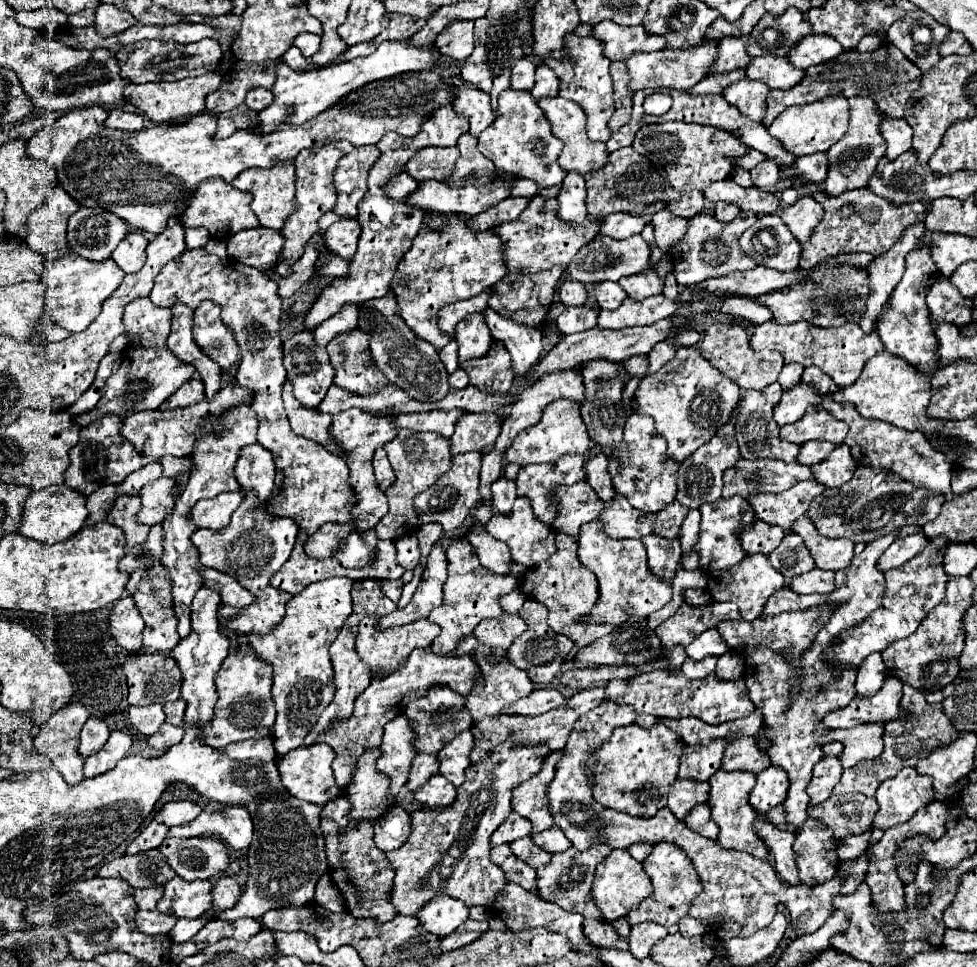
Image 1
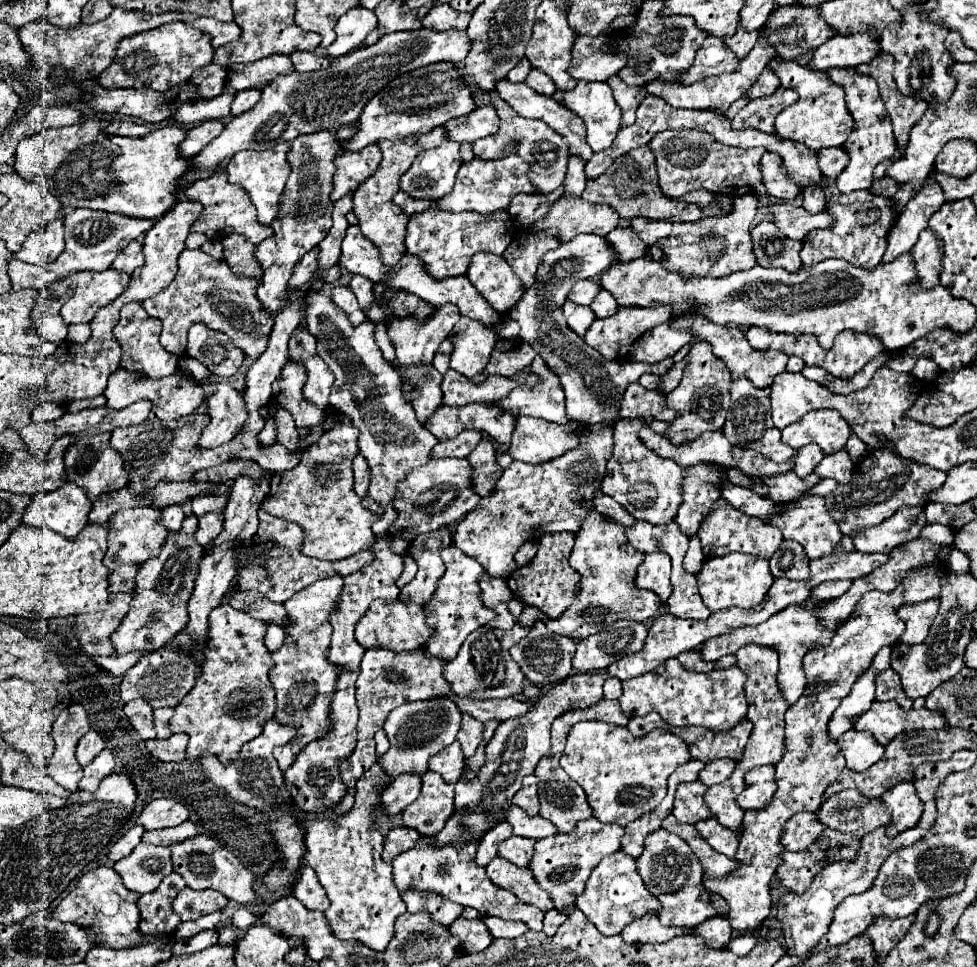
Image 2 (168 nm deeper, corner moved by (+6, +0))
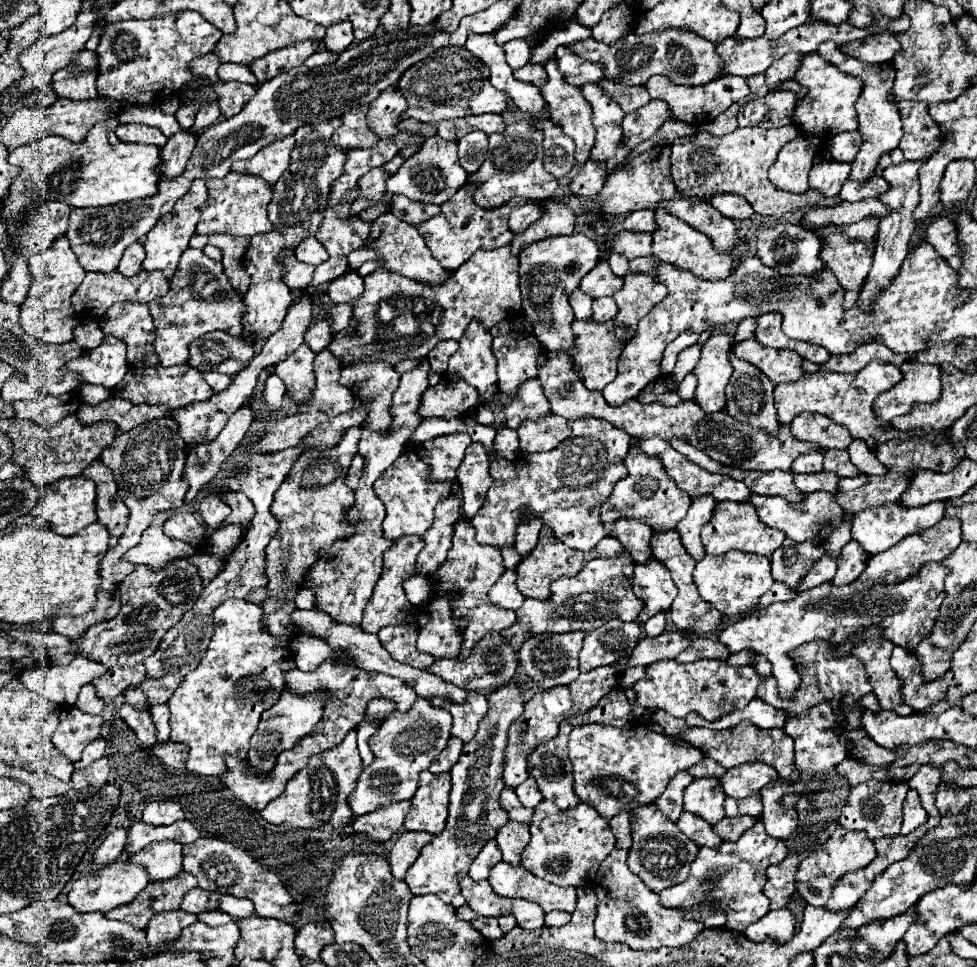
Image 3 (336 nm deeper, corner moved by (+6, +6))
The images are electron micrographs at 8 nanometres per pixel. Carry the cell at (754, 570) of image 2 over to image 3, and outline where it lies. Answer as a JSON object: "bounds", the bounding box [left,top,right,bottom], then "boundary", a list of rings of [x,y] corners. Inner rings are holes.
{"bounds":[694,552,774,616],"boundary":[[[728,552],[724,556],[706,554],[706,558],[696,564],[694,584],[700,596],[716,606],[724,616],[744,614],[748,610],[754,610],[760,596],[764,596],[774,584],[770,574],[770,558],[746,552]]]}

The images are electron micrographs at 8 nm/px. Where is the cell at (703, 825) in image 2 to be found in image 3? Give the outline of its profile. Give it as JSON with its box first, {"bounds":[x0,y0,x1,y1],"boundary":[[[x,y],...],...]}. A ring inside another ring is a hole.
{"bounds":[714,818,758,842],"boundary":[[[722,818],[718,824],[714,824],[716,834],[724,842],[736,842],[748,828],[756,824],[758,818]]]}

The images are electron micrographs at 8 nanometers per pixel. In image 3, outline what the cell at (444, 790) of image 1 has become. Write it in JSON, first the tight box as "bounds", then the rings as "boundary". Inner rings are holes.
{"bounds":[404,774,450,834],"boundary":[[[420,774],[420,784],[412,796],[412,806],[406,816],[404,828],[412,832],[440,834],[448,818],[450,774]]]}

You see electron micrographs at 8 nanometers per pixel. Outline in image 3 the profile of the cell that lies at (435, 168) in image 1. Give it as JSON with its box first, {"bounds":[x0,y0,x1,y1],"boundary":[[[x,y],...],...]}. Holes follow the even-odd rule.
{"bounds":[388,136,468,204],"boundary":[[[436,136],[436,138],[428,138],[428,142],[424,142],[424,146],[420,148],[420,154],[414,154],[412,158],[408,158],[400,166],[400,170],[388,178],[388,192],[392,196],[400,194],[424,204],[444,204],[466,182],[468,182],[468,172],[458,162],[456,144],[444,142],[440,136]]]}

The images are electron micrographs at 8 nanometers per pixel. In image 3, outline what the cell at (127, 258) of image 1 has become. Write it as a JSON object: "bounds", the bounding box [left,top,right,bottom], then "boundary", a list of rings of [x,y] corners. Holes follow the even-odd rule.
{"bounds":[118,242,146,276],"boundary":[[[134,242],[132,246],[126,248],[122,260],[120,260],[120,266],[118,266],[118,272],[124,274],[124,276],[136,276],[140,270],[142,270],[142,260],[144,260],[146,252],[144,252],[144,246],[140,242]]]}

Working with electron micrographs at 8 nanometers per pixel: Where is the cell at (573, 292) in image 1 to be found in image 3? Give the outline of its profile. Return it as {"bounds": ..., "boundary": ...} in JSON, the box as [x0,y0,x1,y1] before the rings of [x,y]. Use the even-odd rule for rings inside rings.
{"bounds":[580,260,624,298],"boundary":[[[600,260],[596,264],[594,270],[590,270],[582,282],[580,282],[580,290],[584,290],[588,296],[592,298],[600,298],[600,296],[612,296],[614,292],[618,292],[624,284],[624,278],[616,276],[606,260]]]}

